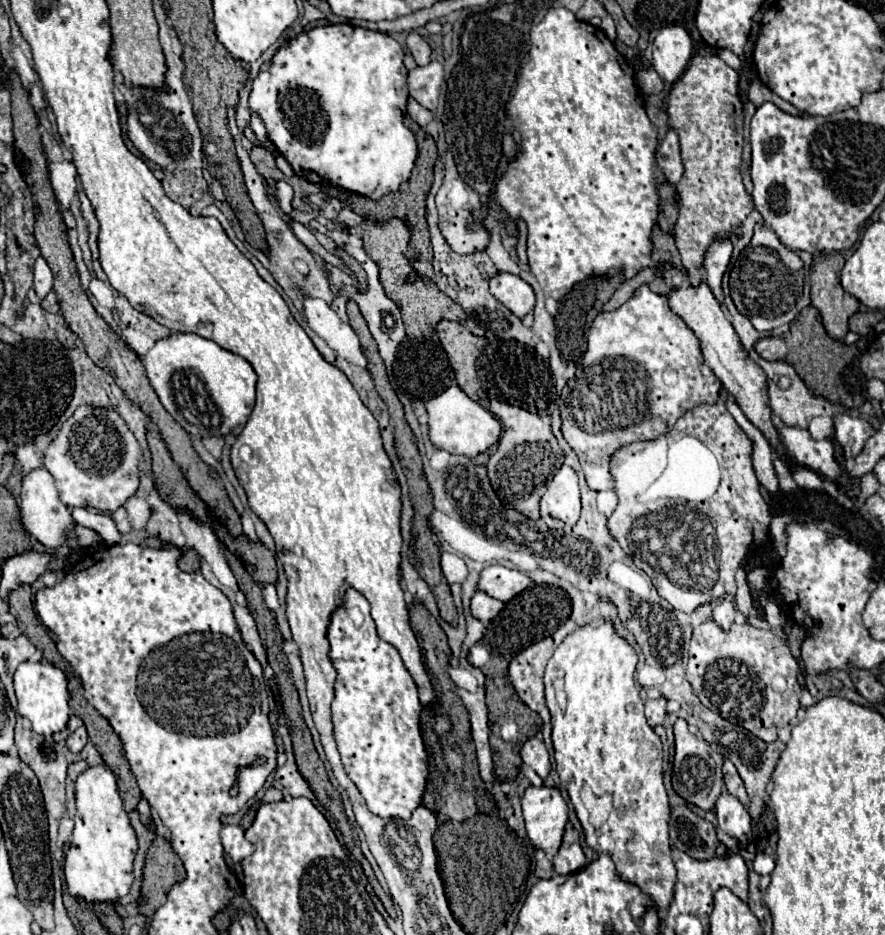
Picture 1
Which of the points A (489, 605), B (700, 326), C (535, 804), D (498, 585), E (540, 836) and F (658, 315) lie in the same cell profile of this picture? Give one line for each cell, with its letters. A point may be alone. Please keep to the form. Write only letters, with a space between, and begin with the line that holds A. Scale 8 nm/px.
A
B
C E
D
F

